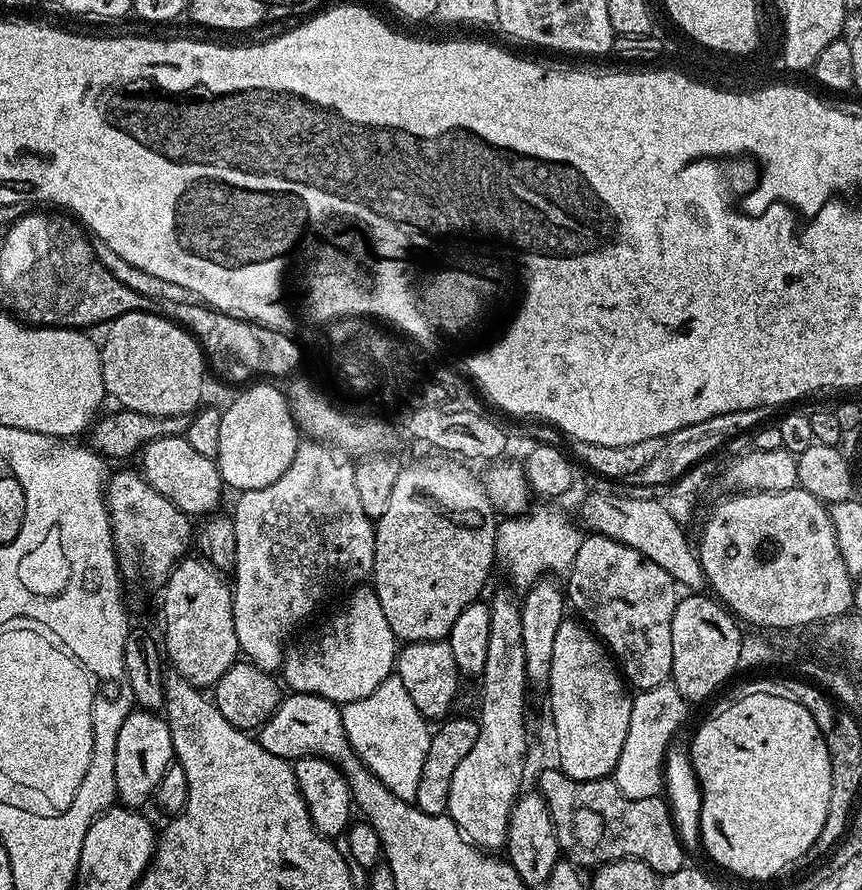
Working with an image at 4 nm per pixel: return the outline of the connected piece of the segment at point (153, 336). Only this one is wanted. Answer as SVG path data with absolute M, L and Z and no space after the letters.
M149 310L146 312L131 312L130 314L122 314L111 324L107 325L104 336L104 342L99 345L101 356L102 378L104 379L105 390L109 397L112 396L117 400L121 409L137 411L140 414L152 416L172 416L172 415L189 415L195 413L201 407L200 395L204 392L204 372L206 373L206 361L204 352L200 349L200 344L196 341L185 328L180 327L175 320L157 314L155 311Z

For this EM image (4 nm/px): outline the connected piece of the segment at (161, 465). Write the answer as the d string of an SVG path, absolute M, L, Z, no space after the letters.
M182 436L160 437L150 441L139 453L140 465L138 471L158 494L162 494L178 510L182 510L190 518L203 518L215 513L220 504L220 499L226 493L224 479L213 457L202 454L190 446L190 442Z

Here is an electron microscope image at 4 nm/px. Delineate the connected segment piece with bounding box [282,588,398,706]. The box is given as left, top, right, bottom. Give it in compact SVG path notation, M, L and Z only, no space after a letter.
M360 588L353 591L348 600L344 612L340 612L328 624L328 629L317 638L313 644L305 648L296 648L287 653L282 665L283 683L289 684L292 692L305 692L306 694L318 694L330 702L341 706L354 702L358 698L366 698L377 686L390 675L393 675L396 667L396 654L398 641L394 630L390 630L390 622L386 622L386 614L382 614L382 602L378 602L375 591L368 588Z

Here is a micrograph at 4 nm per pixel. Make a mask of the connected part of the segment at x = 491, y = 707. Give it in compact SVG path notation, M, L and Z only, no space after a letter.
M507 591L498 593L488 604L490 642L486 644L484 685L480 688L480 729L467 745L458 766L454 766L446 809L446 815L456 823L464 837L485 850L500 850L507 845L510 810L525 787L524 767L528 764L524 695L530 691L530 685L526 674L526 649L522 642L521 601L515 591Z

